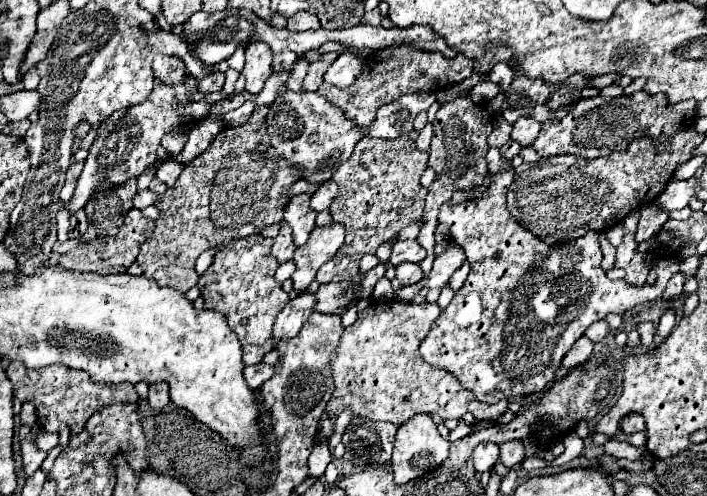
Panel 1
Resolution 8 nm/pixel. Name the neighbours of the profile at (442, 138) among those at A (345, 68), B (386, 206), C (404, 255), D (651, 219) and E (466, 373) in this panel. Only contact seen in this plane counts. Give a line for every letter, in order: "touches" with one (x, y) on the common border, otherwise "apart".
A: apart
B: touches (424, 203)
C: touches (423, 249)
D: apart
E: touches (439, 210)

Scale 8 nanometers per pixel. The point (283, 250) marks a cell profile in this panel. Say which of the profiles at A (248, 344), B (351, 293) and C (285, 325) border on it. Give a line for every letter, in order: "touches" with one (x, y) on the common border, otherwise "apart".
A: touches (271, 252)
B: apart
C: apart

